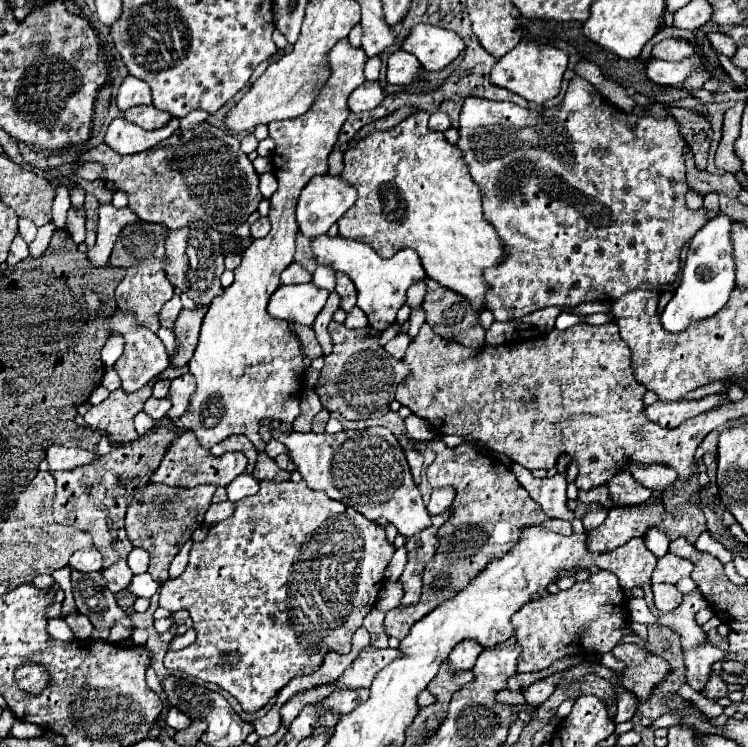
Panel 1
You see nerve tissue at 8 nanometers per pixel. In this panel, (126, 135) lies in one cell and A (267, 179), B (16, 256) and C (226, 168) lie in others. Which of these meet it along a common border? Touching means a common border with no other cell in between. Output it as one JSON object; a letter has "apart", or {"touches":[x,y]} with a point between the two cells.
{"A":"apart","B":"apart","C":{"touches":[142,150]}}

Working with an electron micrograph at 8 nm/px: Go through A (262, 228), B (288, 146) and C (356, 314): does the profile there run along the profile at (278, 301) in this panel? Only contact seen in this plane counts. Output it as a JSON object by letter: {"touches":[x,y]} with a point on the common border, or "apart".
{"A":"apart","B":{"touches":[269,314]},"C":"apart"}

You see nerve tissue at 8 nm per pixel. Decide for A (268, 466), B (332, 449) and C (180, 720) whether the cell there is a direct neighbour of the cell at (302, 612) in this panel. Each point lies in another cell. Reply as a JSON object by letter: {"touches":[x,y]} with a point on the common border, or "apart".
{"A":{"touches":[275,480]},"B":{"touches":[338,500]},"C":"apart"}

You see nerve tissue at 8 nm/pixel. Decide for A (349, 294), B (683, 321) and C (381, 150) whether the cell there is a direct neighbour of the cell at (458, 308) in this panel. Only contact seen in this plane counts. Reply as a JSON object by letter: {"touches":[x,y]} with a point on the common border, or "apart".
{"A":"apart","B":"apart","C":{"touches":[455,292]}}

